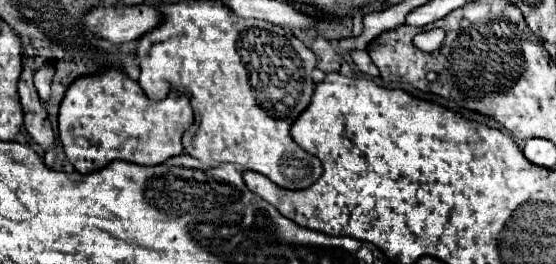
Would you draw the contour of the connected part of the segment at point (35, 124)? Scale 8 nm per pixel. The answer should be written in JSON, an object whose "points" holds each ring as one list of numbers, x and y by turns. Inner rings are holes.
{"points":[[27,66,23,68,21,80,19,80,19,96,21,96,23,114,25,114,25,130,43,150,55,146,53,128,51,128,51,122,47,120,49,114,41,104,39,94,33,86,33,70,29,70]]}

